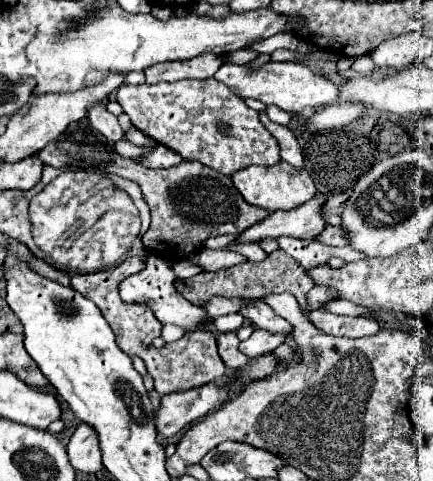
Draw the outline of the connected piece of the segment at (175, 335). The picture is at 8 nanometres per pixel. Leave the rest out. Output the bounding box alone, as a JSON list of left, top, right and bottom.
[161,324,185,343]

